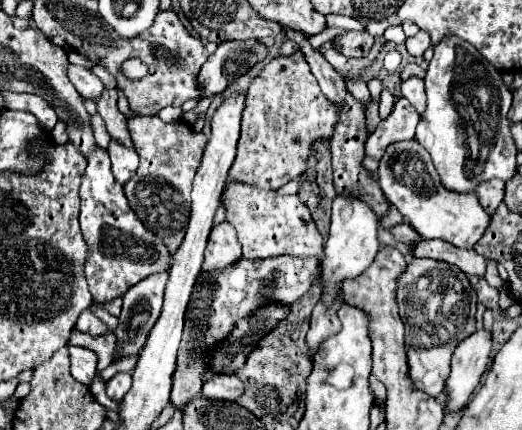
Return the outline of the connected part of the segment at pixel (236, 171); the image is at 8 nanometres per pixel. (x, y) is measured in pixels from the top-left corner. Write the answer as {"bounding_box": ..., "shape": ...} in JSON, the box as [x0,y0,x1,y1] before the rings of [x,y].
{"bounding_box":[229,50,339,190],"shape":[[[299,50],[291,56],[273,58],[271,62],[265,64],[261,74],[249,86],[247,106],[243,110],[243,122],[241,122],[241,138],[237,144],[237,156],[231,166],[229,180],[263,186],[263,190],[281,188],[283,184],[291,182],[293,178],[305,172],[307,158],[311,156],[311,148],[315,142],[331,142],[337,118],[339,118],[339,106],[323,96],[323,92],[317,86],[317,80],[309,70],[309,64],[305,62]]]}

